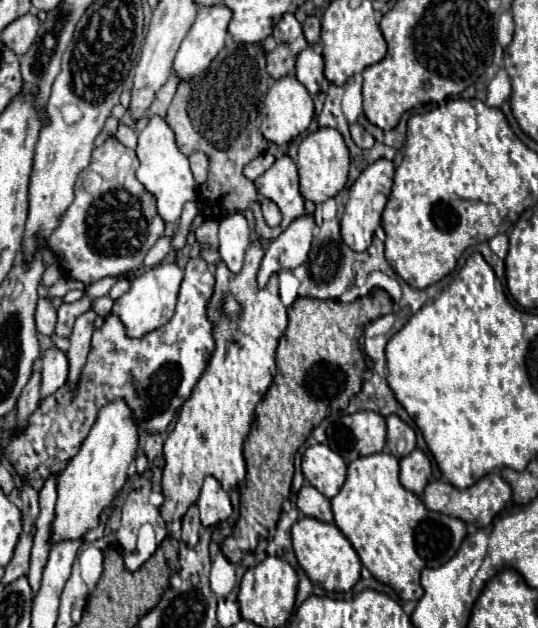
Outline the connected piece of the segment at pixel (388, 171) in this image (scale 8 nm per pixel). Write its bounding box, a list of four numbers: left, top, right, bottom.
[340,159,395,251]

